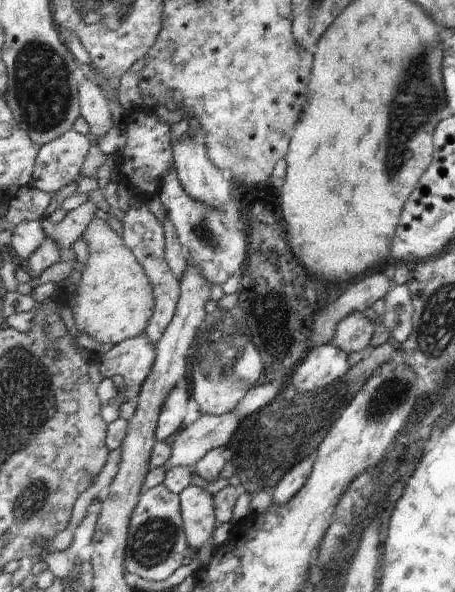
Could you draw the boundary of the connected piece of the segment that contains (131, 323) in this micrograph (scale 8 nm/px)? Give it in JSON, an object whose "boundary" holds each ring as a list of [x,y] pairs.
{"boundary":[[[93,217],[87,221],[84,239],[89,247],[89,258],[82,270],[82,280],[77,292],[77,304],[73,308],[74,327],[82,334],[88,334],[92,340],[102,342],[102,344],[111,342],[117,345],[125,340],[143,335],[156,312],[155,289],[152,288],[152,282],[143,265],[139,260],[136,260],[135,253],[128,248],[123,236],[119,236],[112,230],[110,224],[105,220]]]}

